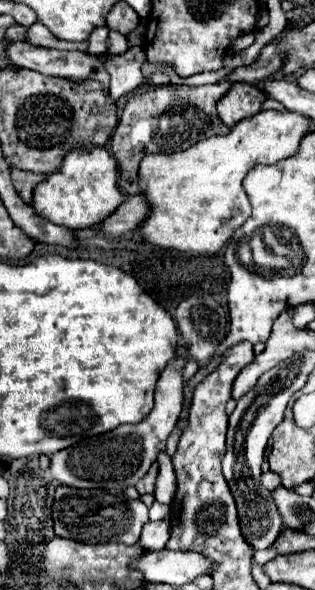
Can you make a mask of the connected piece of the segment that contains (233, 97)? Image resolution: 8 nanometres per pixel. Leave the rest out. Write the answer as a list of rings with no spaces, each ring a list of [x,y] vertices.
[[[232,84],[230,90],[216,104],[218,116],[226,126],[234,126],[236,122],[250,118],[260,112],[260,104],[264,102],[264,94],[258,86],[250,84]]]

